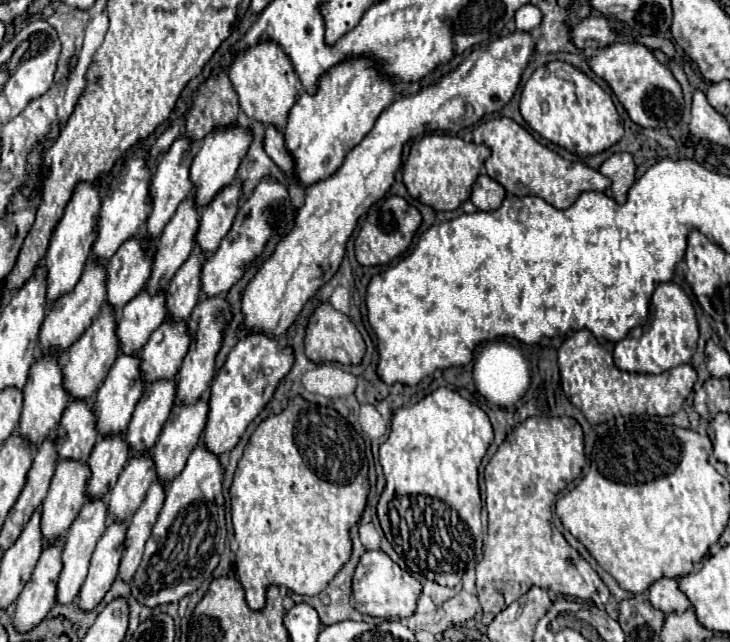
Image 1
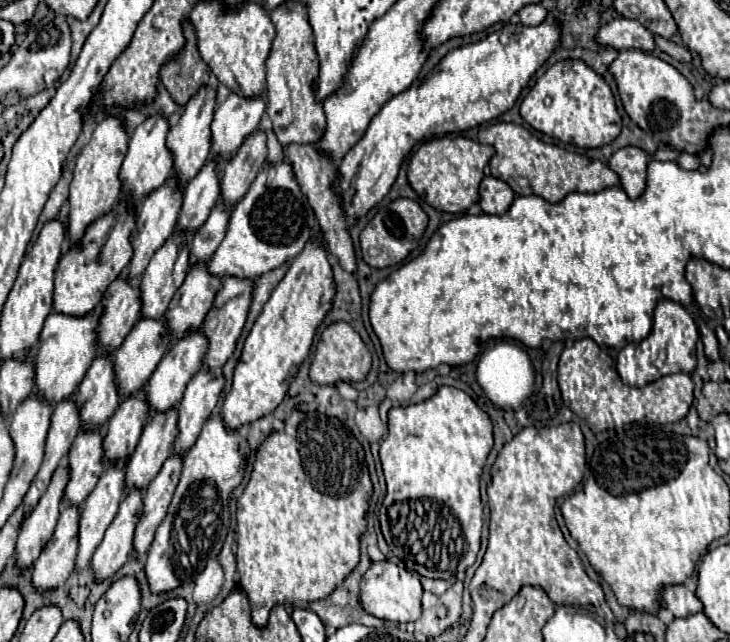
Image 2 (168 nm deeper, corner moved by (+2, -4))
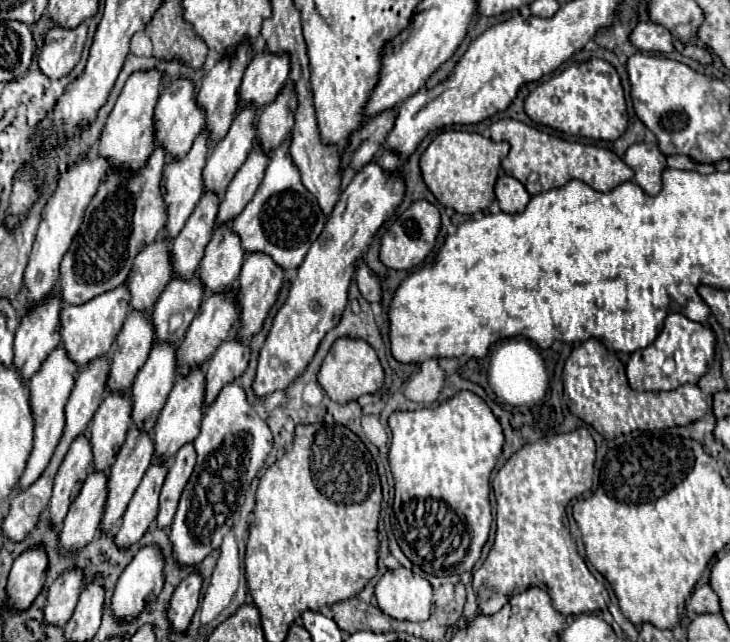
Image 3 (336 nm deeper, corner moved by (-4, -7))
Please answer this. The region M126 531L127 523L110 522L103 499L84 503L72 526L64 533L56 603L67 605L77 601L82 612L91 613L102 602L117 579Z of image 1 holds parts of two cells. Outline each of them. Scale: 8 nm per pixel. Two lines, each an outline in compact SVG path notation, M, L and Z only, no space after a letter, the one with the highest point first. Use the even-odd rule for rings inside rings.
M103 499L86 501L72 526L64 533L63 547L61 549L61 572L57 581L56 603L67 605L75 602L80 593L81 586L86 581L89 571L90 559L98 539L102 537L107 525L110 523L107 504Z
M109 523L98 539L90 559L86 581L77 596L77 606L91 613L117 579L117 570L124 550L127 523Z

